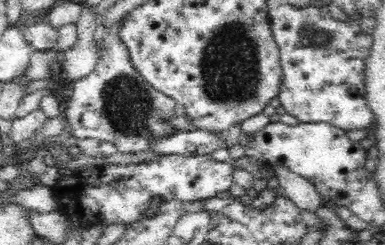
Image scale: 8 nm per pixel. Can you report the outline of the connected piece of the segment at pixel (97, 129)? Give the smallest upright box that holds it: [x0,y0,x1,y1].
[63,20,177,152]

